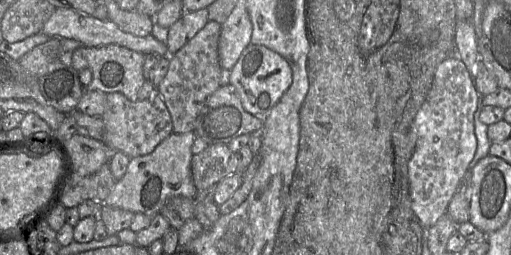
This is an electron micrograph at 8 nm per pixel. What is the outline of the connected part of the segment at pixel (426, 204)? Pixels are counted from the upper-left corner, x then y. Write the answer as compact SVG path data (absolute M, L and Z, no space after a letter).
M457 55L450 56L440 63L427 98L414 119L417 145L408 164L412 209L426 227L432 227L444 214L447 214L449 203L477 151L474 114L481 97L468 68Z

